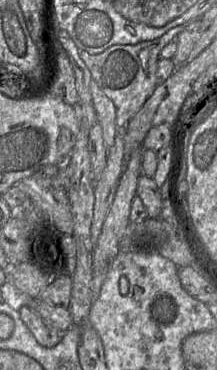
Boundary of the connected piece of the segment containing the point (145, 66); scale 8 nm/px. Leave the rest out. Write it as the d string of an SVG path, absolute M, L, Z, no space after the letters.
M189 21L172 28L157 39L135 45L113 45L100 54L90 54L85 50L80 50L79 55L90 70L93 81L99 85L116 107L117 127L126 131L130 119L152 95L157 86L156 72L161 50L192 22Z

